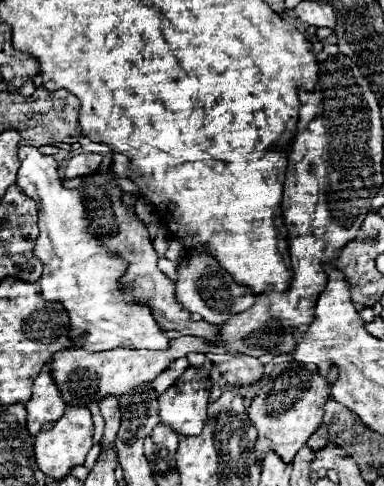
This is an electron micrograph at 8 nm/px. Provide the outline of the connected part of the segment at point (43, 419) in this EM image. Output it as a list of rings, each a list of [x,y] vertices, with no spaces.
[[[45,363],[43,369],[39,371],[39,375],[35,377],[33,397],[25,407],[27,407],[27,429],[33,435],[37,435],[41,431],[43,423],[53,423],[63,415],[65,403],[59,393],[59,387],[53,379],[49,363]]]

